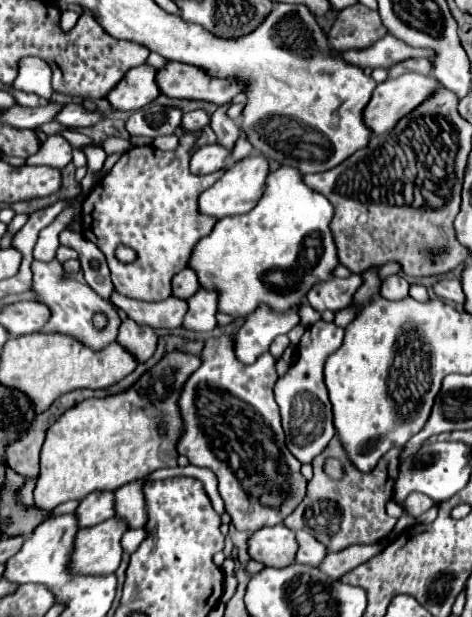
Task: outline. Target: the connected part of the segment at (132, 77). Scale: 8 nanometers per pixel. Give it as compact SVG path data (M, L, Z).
M139 65L127 71L127 77L119 81L107 95L109 103L121 111L135 111L149 105L159 97L159 87L155 83L157 69L151 65Z

